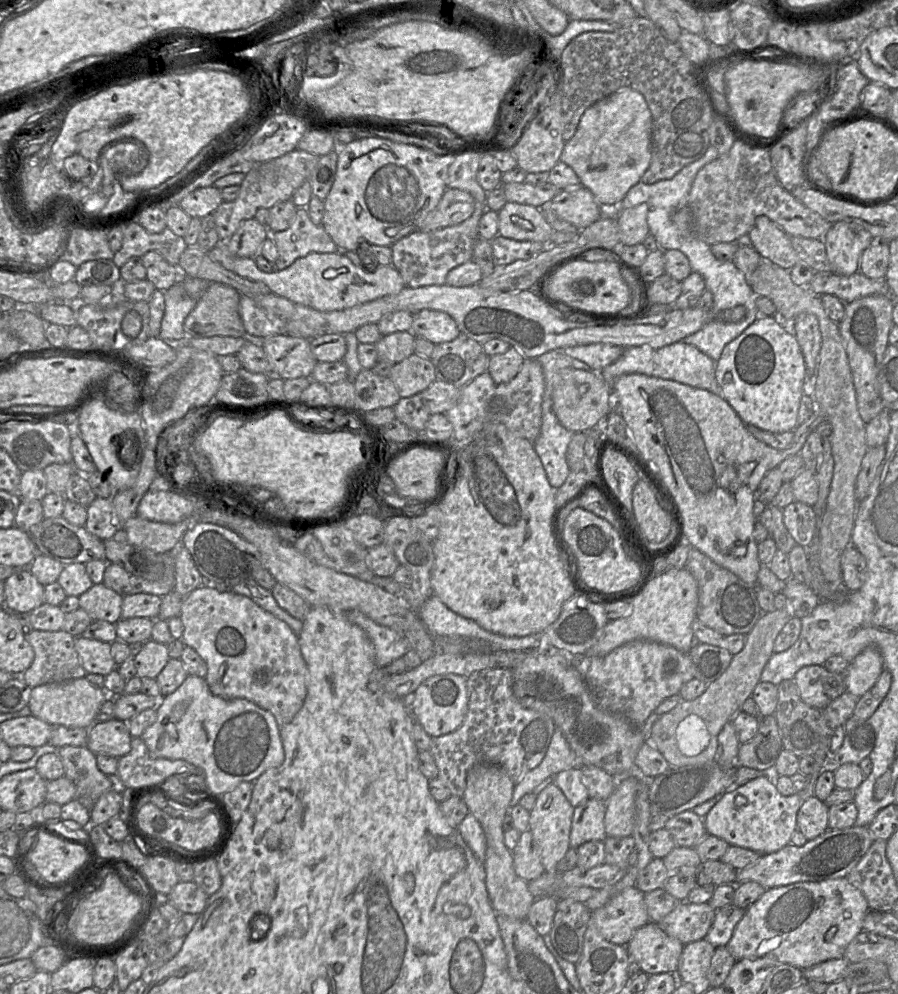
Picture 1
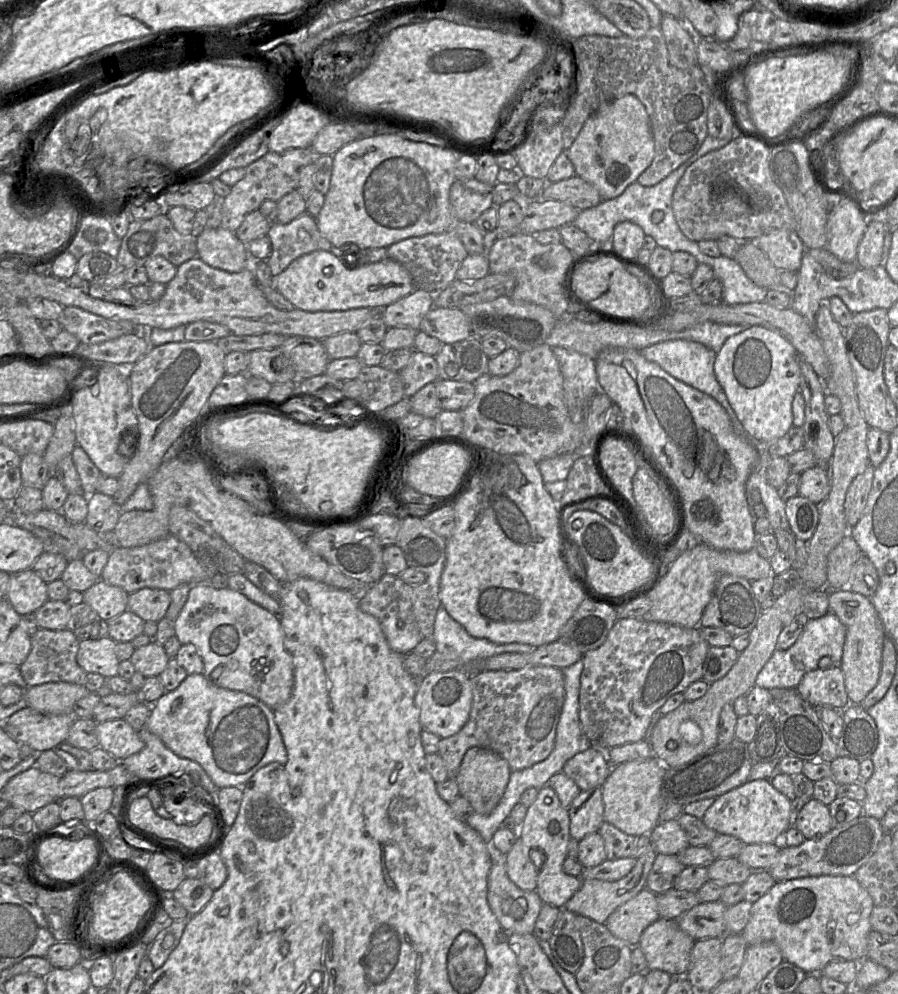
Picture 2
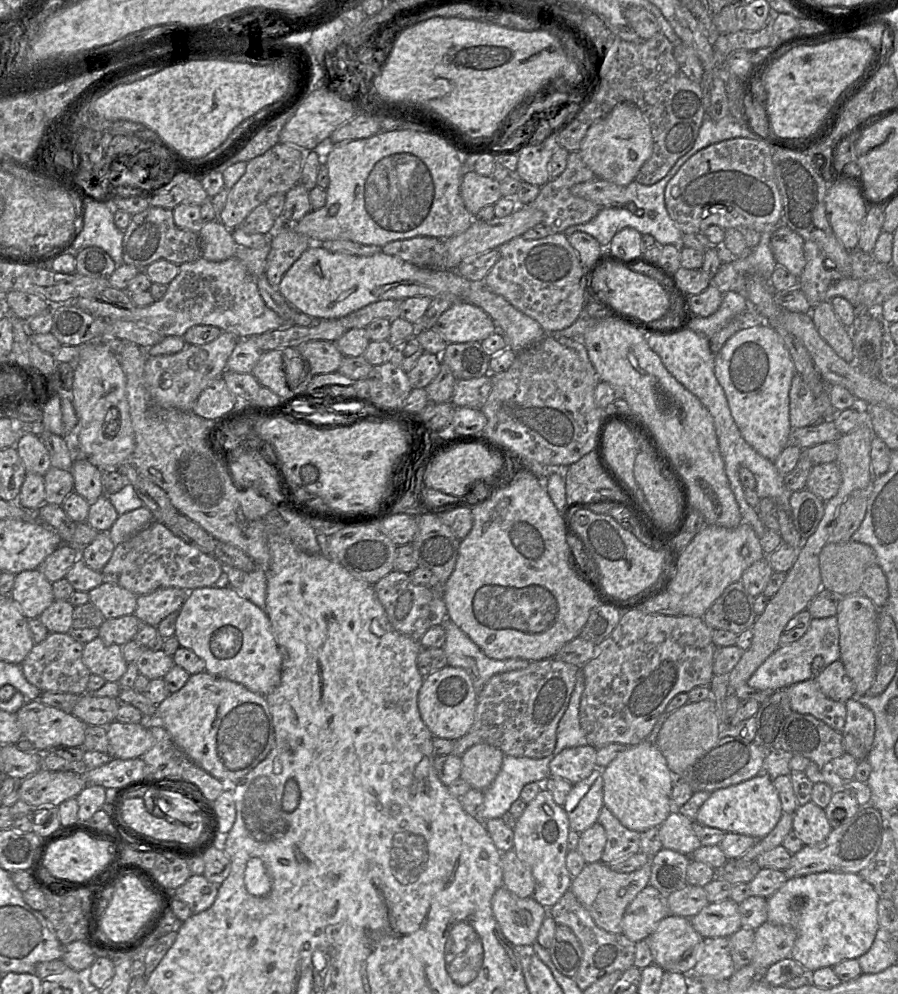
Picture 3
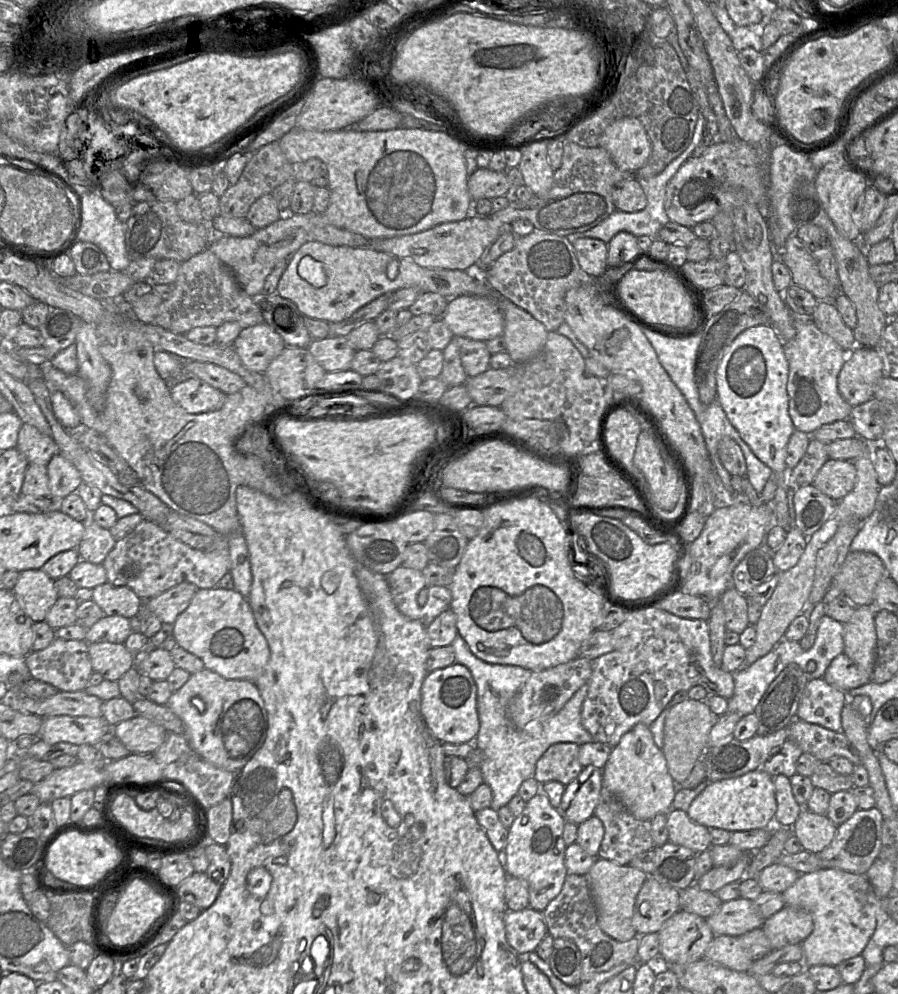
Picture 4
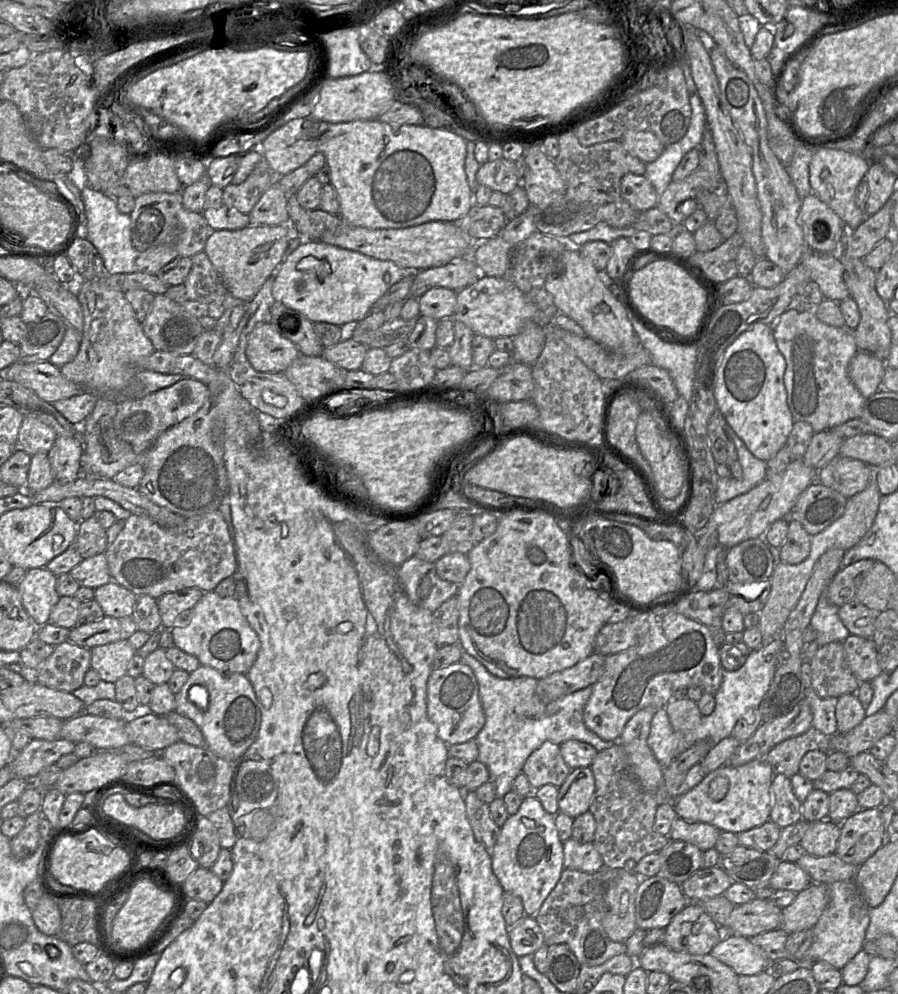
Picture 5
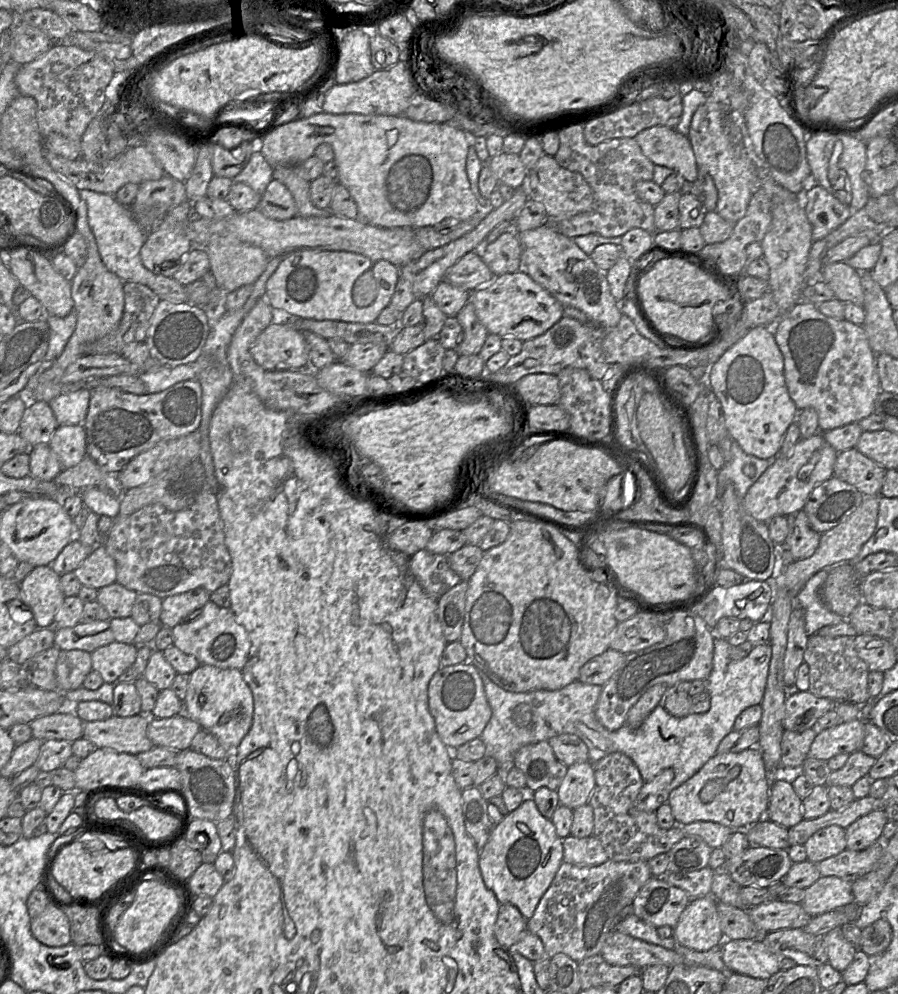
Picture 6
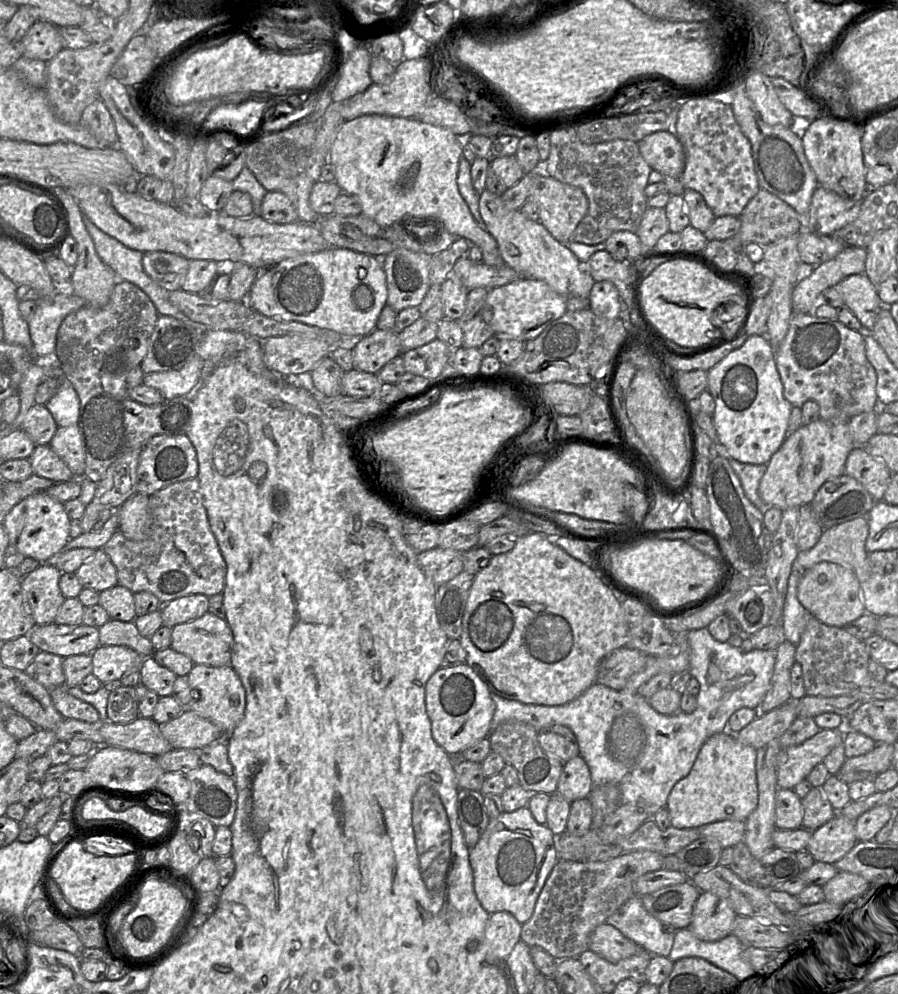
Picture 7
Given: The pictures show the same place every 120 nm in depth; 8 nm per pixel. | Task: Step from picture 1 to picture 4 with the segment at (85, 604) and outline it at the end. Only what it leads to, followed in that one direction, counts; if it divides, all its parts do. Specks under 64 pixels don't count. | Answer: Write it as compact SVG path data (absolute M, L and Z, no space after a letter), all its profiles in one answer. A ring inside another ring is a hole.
M106 582L92 589L92 600L106 616L123 616L128 619L138 615L143 599L128 586Z

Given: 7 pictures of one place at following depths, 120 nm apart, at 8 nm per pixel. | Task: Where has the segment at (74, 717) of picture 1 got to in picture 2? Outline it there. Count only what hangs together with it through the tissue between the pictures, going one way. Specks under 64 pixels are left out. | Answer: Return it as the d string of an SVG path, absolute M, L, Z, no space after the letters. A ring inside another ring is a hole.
M50 682L28 687L25 692L25 698L27 705L39 712L51 715L72 714L73 705L88 693L96 692L89 692L85 685L68 682Z

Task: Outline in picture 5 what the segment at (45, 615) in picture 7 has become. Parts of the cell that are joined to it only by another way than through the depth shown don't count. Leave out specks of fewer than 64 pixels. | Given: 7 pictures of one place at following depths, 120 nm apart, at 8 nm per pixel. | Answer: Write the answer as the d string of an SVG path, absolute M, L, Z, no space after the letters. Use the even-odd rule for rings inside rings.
M46 567L32 568L16 587L35 626L49 623L50 614L61 597L57 591L57 576Z

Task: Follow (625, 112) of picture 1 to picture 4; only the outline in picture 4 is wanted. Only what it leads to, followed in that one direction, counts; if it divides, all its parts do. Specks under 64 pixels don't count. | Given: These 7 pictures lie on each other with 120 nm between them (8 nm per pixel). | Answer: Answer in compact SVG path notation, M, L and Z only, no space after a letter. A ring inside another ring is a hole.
M623 117L610 124L600 137L598 147L607 150L620 170L628 172L637 172L651 154L647 132L634 117Z

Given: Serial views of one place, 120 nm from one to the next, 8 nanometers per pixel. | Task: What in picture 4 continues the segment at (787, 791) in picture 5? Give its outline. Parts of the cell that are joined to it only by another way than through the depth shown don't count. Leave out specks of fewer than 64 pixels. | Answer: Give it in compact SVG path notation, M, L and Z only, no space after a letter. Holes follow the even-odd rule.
M778 775L773 778L773 783L777 803L774 824L776 827L792 828L803 807L796 802L787 776Z

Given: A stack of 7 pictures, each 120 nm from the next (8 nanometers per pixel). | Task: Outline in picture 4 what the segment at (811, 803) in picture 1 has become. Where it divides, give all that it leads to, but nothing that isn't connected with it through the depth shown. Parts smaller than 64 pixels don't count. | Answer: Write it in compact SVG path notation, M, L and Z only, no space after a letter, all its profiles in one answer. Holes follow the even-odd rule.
M803 808L791 829L802 844L802 850L817 854L831 843L837 828L826 814L819 815Z

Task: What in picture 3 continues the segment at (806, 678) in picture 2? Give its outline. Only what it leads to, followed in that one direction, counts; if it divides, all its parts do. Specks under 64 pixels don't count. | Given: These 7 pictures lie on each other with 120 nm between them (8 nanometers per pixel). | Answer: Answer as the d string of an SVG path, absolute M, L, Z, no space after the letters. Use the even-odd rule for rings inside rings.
M841 660L832 662L815 676L814 680L822 693L832 700L845 703L856 696L855 686Z

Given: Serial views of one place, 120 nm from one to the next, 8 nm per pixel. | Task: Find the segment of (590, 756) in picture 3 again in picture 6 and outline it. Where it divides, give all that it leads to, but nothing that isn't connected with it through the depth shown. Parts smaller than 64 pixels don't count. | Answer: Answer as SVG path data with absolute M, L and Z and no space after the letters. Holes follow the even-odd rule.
M547 741L521 747L514 755L513 766L523 773L526 787L533 791L541 787L557 790L568 769L556 758Z

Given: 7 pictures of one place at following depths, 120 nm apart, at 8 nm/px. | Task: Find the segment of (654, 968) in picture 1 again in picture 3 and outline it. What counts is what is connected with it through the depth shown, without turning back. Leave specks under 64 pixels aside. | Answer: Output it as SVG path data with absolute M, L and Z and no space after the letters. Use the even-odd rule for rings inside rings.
M669 914L662 919L655 931L645 940L654 964L665 972L679 972L684 975L692 973L701 956L704 943L704 938L693 928L689 918L674 914Z

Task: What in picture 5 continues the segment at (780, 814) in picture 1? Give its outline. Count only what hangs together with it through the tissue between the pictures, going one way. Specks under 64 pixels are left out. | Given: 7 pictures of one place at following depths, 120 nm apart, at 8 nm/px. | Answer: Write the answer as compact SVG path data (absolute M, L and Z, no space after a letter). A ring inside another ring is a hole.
M755 759L737 767L723 765L706 774L694 788L672 800L672 804L677 816L686 821L704 822L720 831L739 834L769 821L773 777L772 768L764 759Z

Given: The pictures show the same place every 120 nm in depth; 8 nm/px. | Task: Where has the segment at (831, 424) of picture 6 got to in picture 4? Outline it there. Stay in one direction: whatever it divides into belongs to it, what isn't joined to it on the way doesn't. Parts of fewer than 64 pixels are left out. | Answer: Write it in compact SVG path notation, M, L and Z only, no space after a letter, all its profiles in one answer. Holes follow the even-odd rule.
M794 315L796 334L793 339L783 342L783 349L789 364L787 381L788 411L795 430L812 434L825 424L846 420L852 406L848 404L838 390L838 375L845 363L848 352L833 338L823 333L811 319L811 315Z

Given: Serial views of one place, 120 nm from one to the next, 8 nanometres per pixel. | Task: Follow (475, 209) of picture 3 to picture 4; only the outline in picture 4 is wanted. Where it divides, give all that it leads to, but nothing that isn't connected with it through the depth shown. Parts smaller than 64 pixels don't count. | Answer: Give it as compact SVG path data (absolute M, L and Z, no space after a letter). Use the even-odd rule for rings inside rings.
M478 168L467 181L472 199L494 199L505 196L511 188L506 172L496 172L489 168Z

